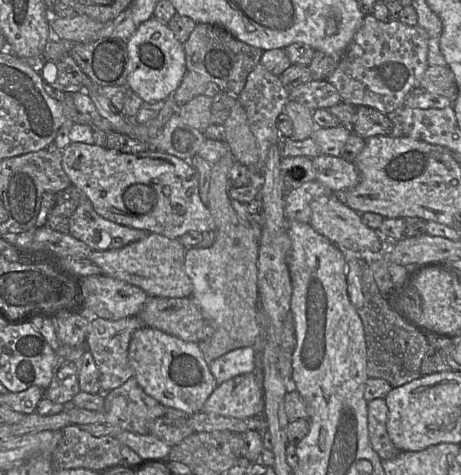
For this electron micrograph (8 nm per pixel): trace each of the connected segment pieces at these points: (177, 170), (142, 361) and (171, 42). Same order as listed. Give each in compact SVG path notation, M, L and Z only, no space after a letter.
M71 142L63 149L62 168L72 185L89 198L97 214L109 221L170 239L188 232L215 231L212 215L199 195L198 172L190 161L157 150L129 154Z
M143 327L136 330L129 345L129 361L139 385L165 407L187 414L199 413L218 387L198 343L184 341L161 330Z
M154 16L141 23L127 40L130 60L130 73L127 88L138 95L145 103L166 100L172 97L187 72L184 45L174 36L168 24Z

